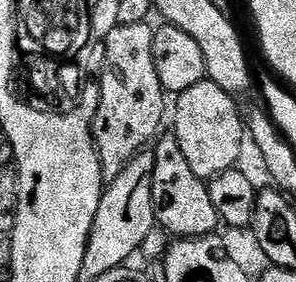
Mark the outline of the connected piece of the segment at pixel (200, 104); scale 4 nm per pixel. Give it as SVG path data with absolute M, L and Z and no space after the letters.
M209 78L196 82L192 90L184 90L177 93L175 102L172 104L172 116L174 112L174 128L172 135L176 142L180 142L180 150L184 150L184 159L188 161L188 166L192 166L192 174L196 174L200 179L207 182L214 177L224 174L225 171L233 169L238 164L237 160L242 156L242 143L247 143L248 131L244 123L244 116L238 113L239 102L233 95L226 93L216 86Z

